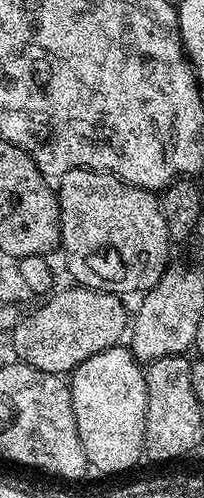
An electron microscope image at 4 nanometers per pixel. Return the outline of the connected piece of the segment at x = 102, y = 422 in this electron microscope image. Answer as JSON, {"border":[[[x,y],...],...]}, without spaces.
{"border":[[[114,346],[91,354],[91,358],[87,358],[82,364],[77,365],[73,369],[67,380],[69,393],[71,394],[71,406],[75,410],[75,426],[79,426],[79,438],[83,442],[83,450],[89,459],[90,469],[98,468],[101,472],[125,472],[128,468],[133,468],[137,464],[137,459],[142,459],[145,450],[145,427],[147,426],[147,382],[145,381],[145,368],[139,363],[125,346]]]}

